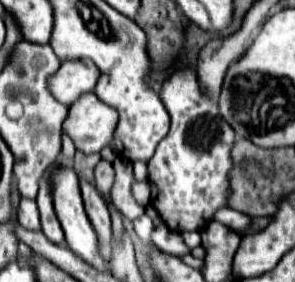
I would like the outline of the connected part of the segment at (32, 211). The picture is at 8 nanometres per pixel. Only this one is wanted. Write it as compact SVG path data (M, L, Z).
M22 199L18 211L18 223L28 231L40 231L40 213L34 199Z

